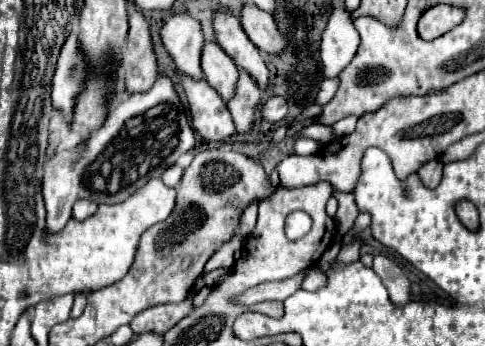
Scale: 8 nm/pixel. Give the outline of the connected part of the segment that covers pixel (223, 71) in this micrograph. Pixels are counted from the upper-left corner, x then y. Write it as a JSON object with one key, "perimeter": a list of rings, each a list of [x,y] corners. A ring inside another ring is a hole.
{"perimeter":[[[205,42],[205,48],[201,52],[201,70],[203,78],[221,94],[223,100],[229,100],[233,96],[237,66],[233,64],[233,60],[229,60],[229,56],[225,56],[225,50],[219,44]]]}

